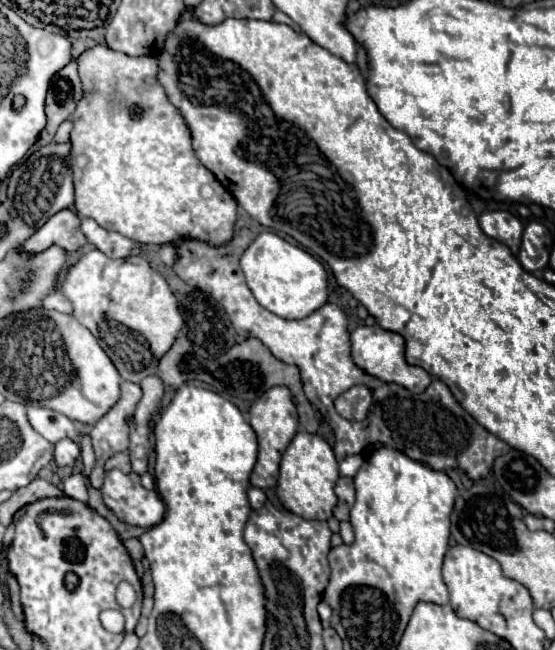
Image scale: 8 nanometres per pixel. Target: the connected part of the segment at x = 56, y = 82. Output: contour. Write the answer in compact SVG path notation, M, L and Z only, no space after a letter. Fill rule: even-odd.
M72 59L72 63L68 63L68 67L64 67L62 71L58 71L50 81L50 89L48 89L48 97L46 97L48 125L44 127L44 133L38 139L40 145L46 145L52 141L58 125L64 119L72 117L76 103L80 99L82 99L82 85L80 85L76 61Z

